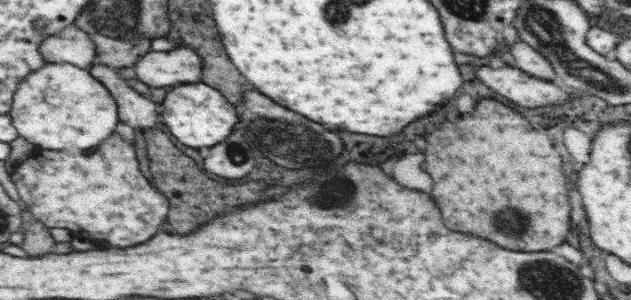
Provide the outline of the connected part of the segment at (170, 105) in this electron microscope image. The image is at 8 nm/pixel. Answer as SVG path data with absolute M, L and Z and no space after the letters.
M202 82L174 86L166 94L162 104L164 104L164 114L160 116L164 116L166 126L182 144L190 148L211 147L226 140L232 134L234 124L238 122L236 108L218 90Z

